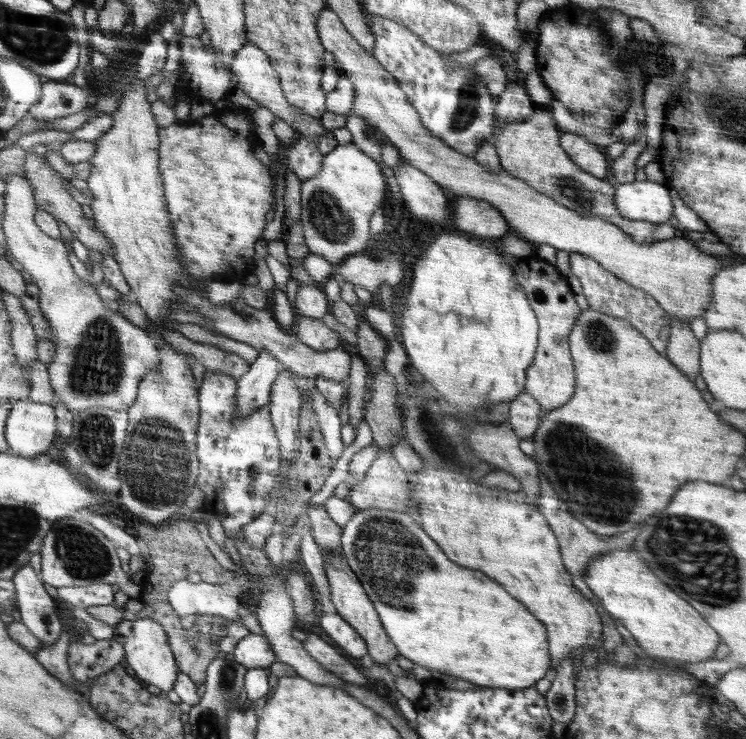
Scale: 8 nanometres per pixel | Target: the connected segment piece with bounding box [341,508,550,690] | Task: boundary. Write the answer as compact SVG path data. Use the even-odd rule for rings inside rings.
M370 508L354 514L342 527L341 534L341 554L372 601L388 638L399 654L424 668L440 670L448 676L470 680L480 686L520 690L536 685L550 668L544 624L518 600L514 600L498 582L480 574L480 570L468 570L450 562L438 544L432 542L432 538L428 538L416 522L413 513ZM398 578L410 578L412 588L402 588Z

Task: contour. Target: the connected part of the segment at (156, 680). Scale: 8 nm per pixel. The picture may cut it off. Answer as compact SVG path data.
M124 618L114 626L113 639L125 650L124 663L140 682L154 684L164 691L173 689L177 674L180 672L174 653L171 651L164 627L150 618Z

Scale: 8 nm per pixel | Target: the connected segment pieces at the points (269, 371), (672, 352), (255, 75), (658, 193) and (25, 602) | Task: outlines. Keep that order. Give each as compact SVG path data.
M267 350L259 351L248 372L237 380L235 416L245 418L253 410L269 404L272 383L281 368L275 356Z
M673 316L670 318L671 335L666 356L678 370L682 370L684 374L688 374L688 378L694 380L698 376L701 343L694 337L689 322Z
M247 42L240 50L236 51L234 60L230 66L234 76L238 77L237 88L244 91L248 97L256 101L259 107L265 106L273 112L276 118L294 127L298 133L307 139L319 136L319 152L323 155L328 154L330 150L336 148L337 142L334 139L334 135L332 135L331 131L324 129L320 119L306 116L302 111L299 112L295 106L292 106L284 98L284 94L280 88L278 73L271 65L269 56L263 50L260 50L258 46L254 43Z
M632 181L615 185L615 205L630 221L650 221L661 225L674 214L674 203L666 184Z
M28 563L11 580L15 583L17 610L20 620L39 638L44 646L58 640L62 622L57 613L56 602L44 589L44 582Z

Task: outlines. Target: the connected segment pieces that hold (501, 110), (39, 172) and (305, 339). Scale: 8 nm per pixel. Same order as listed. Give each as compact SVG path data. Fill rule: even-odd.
M510 82L504 93L496 99L495 122L511 124L522 122L535 110L536 105L526 93L526 88L515 82Z
M29 152L26 155L24 163L24 170L26 171L24 178L32 185L37 208L48 212L48 214L51 214L57 220L62 220L70 228L72 235L89 250L96 250L96 252L100 252L101 254L109 254L114 257L113 244L108 241L108 238L104 238L104 234L100 234L96 230L97 226L93 225L90 218L82 212L82 207L79 203L66 191L62 183L62 175L56 173L54 169L50 169L45 161L44 156L38 156L33 152Z
M299 316L297 339L317 351L327 351L340 347L341 338L320 319Z

